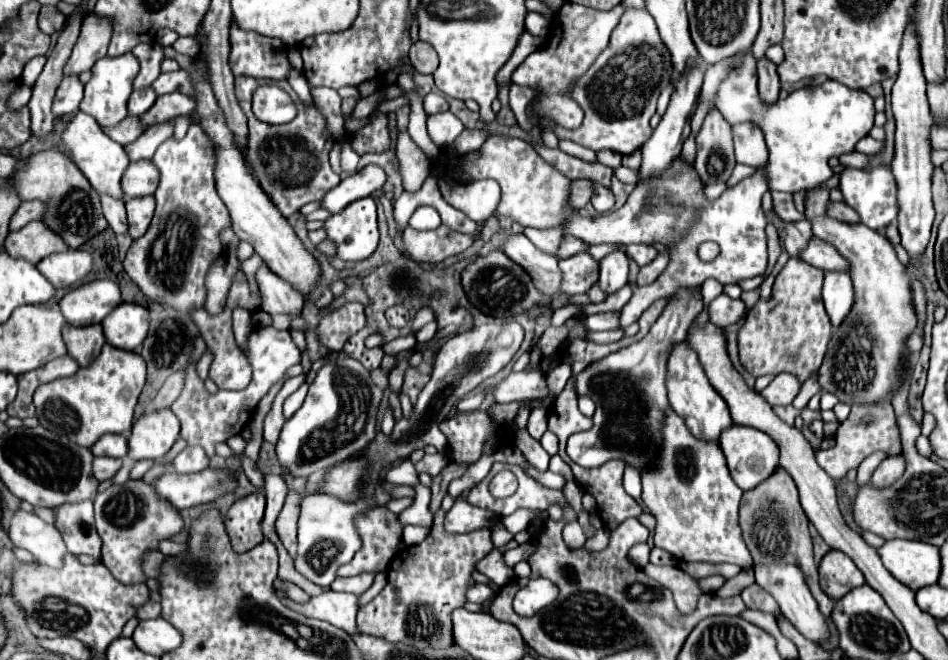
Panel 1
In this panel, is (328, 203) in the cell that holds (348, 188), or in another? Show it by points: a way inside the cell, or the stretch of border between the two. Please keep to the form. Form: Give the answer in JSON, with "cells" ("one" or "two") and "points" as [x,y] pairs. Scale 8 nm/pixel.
{"cells":"one","points":[[338,198]]}

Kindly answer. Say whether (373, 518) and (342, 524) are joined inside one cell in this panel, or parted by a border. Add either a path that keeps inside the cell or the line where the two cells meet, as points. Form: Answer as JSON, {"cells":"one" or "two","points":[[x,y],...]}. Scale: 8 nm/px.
{"cells":"two","points":[[337,577],[338,569],[343,564],[349,563],[361,547],[360,536],[353,524],[355,516],[375,506]]}

